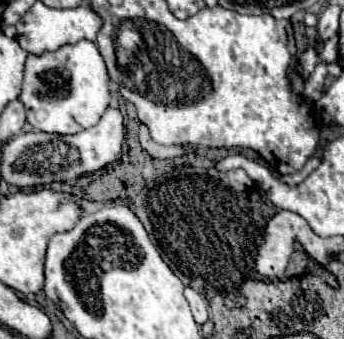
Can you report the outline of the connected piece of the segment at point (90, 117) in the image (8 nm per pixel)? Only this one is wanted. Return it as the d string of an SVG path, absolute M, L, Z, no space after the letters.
M90 40L66 44L56 52L42 52L40 56L28 54L24 68L24 86L20 102L26 108L26 118L34 130L76 134L92 128L110 104L108 72L98 46Z

